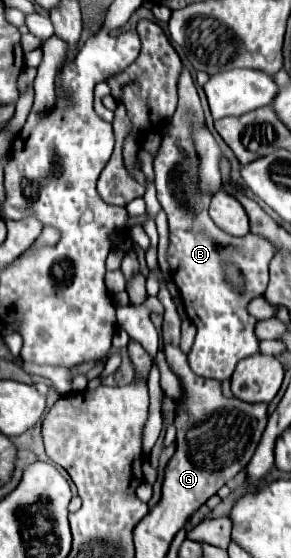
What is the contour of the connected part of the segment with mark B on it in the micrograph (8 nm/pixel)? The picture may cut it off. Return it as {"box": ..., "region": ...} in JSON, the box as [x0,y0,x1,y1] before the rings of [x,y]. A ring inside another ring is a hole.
{"box":[155,68,275,380],"region":[[[183,68],[179,78],[179,106],[171,120],[171,130],[163,138],[155,166],[157,200],[169,218],[167,262],[171,276],[179,288],[185,312],[197,326],[195,344],[189,352],[189,366],[197,376],[229,380],[237,362],[259,352],[255,336],[255,318],[247,314],[247,304],[255,296],[263,296],[267,288],[267,266],[275,254],[275,246],[261,236],[231,236],[217,228],[207,214],[211,196],[197,188],[197,154],[191,140],[191,128],[205,124],[195,82]],[[223,262],[233,262],[245,276],[245,294],[237,294],[223,274]]]}

